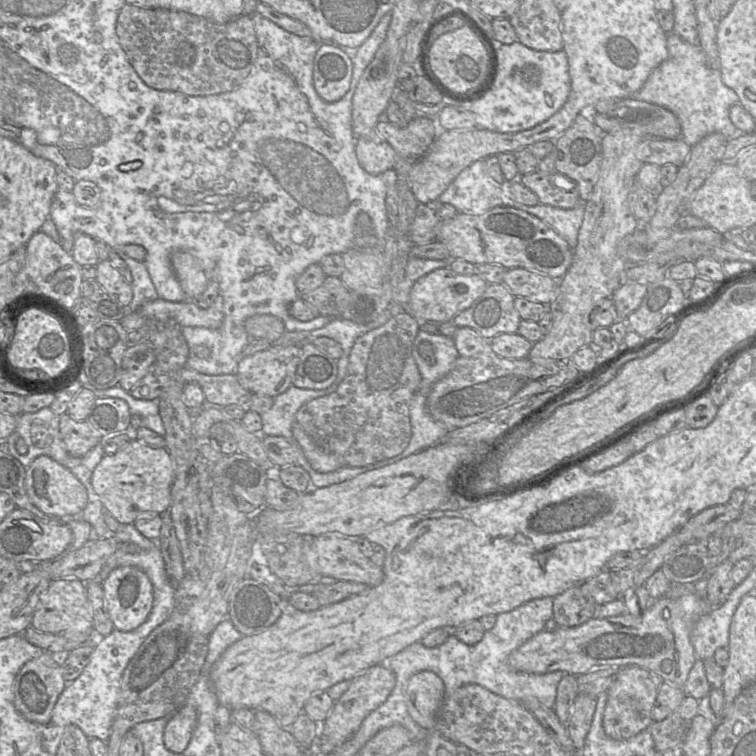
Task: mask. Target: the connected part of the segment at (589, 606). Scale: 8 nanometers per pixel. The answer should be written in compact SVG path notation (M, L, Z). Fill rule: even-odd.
M580 585L570 587L553 599L553 618L559 627L576 627L594 617L597 604L590 597L584 595Z

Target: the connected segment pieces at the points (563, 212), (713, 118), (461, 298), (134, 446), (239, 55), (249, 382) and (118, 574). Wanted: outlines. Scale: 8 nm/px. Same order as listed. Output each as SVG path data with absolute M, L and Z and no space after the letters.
M581 199L572 209L561 209L551 205L537 204L523 208L527 213L539 218L543 223L556 231L574 249L578 232L583 222L586 201Z
M673 32L667 34L667 50L666 60L652 71L643 86L632 97L670 110L680 122L681 138L691 147L712 133L722 134L727 141L737 137L738 129L729 118L729 109L734 104L740 104L739 97L735 91L722 82L720 69L708 65L707 58L700 46L688 43Z
M441 268L419 278L410 291L408 310L420 322L450 322L480 297L488 283L478 275L460 275L450 268Z
M135 438L114 454L105 454L92 473L91 483L101 503L119 523L134 524L138 518L151 519L166 512L171 505L174 481L173 462L166 448L154 448Z
M125 3L117 18L116 34L129 63L148 87L188 96L209 96L236 89L249 75L257 54L256 32L251 16L246 14L217 24L182 11L147 9Z
M271 345L268 349L242 357L236 375L245 389L276 397L291 385L301 357L297 345Z
M118 567L102 582L102 588L115 629L135 630L149 617L153 608L153 587L141 569Z

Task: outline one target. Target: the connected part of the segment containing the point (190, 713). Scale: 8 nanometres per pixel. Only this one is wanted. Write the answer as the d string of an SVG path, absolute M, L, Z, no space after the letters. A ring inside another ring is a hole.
M182 705L175 711L165 726L163 742L169 751L179 754L188 746L196 728L198 714L191 705Z

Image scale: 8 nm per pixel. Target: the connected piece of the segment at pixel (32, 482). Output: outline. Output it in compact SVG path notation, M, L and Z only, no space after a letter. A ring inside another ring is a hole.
M48 456L37 457L26 468L26 492L30 501L43 513L59 519L77 518L88 501L87 490L75 475Z

